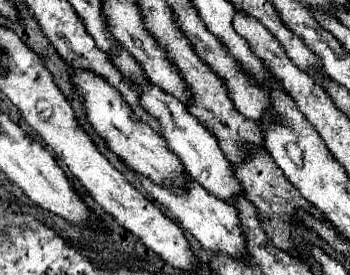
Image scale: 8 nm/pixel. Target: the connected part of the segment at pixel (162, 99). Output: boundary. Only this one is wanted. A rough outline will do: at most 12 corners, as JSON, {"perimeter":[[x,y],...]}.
{"perimeter":[[123,44],[109,60],[203,188],[241,194],[217,140]]}

